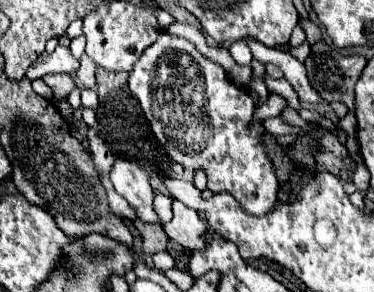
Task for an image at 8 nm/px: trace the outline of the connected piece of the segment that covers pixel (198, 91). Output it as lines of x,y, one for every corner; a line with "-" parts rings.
163,32
155,40
155,44
143,52
141,60
137,60
137,64
133,66
129,74
129,90
139,100
145,118
151,122
151,130
155,138
159,140
159,144
165,148
165,152
171,156
173,162
193,170
203,168
207,172
207,188
213,194
217,192
233,194
235,200
249,214
269,212
269,208
277,200
279,182
261,146
263,126
261,124
251,126
255,104
249,92
245,88
235,86
219,64
205,58
189,40
173,38
167,32

